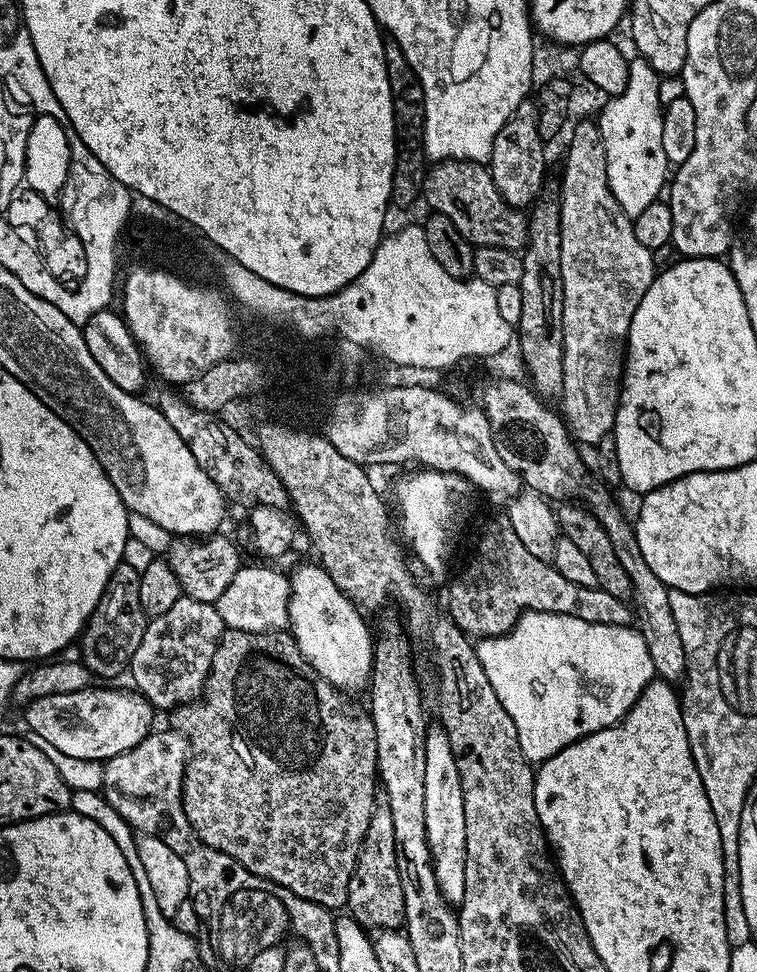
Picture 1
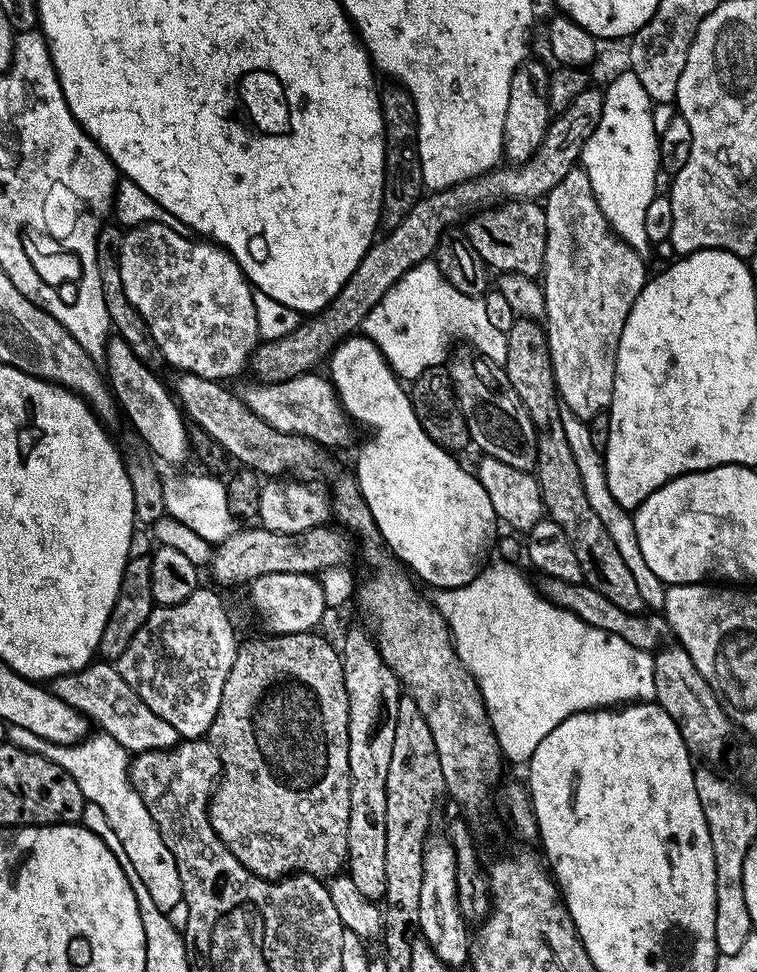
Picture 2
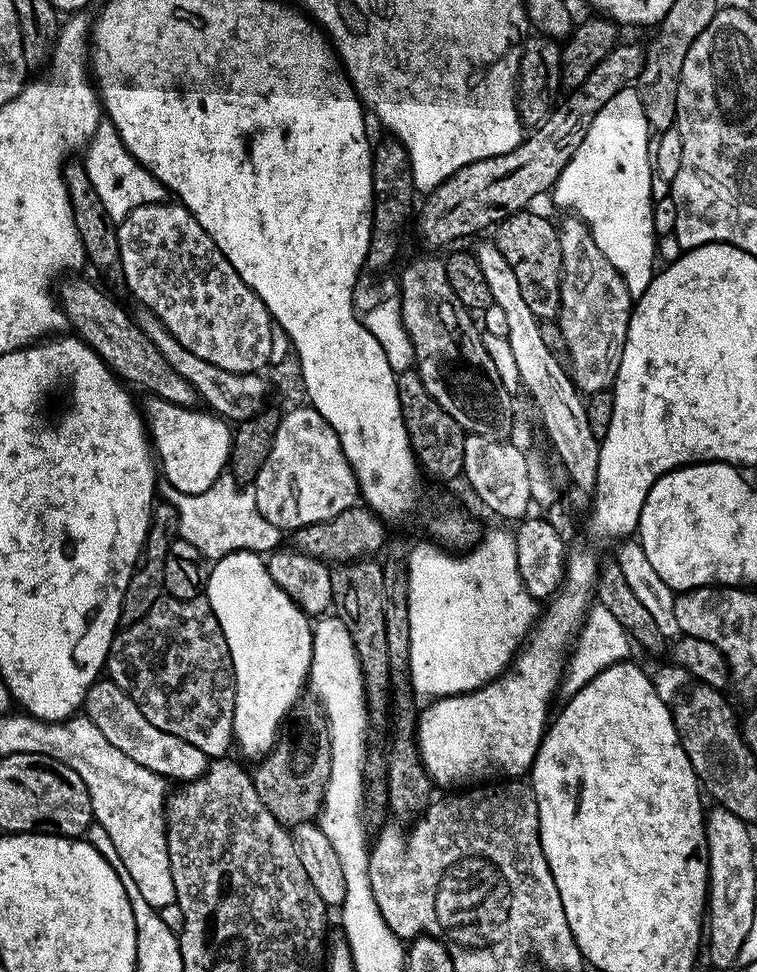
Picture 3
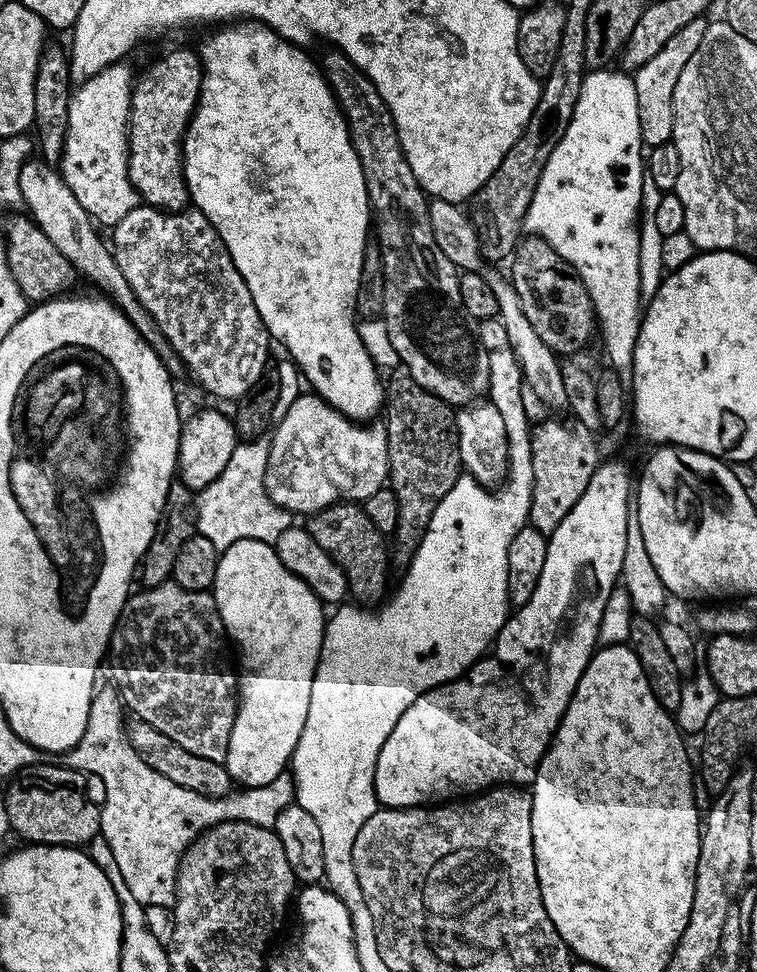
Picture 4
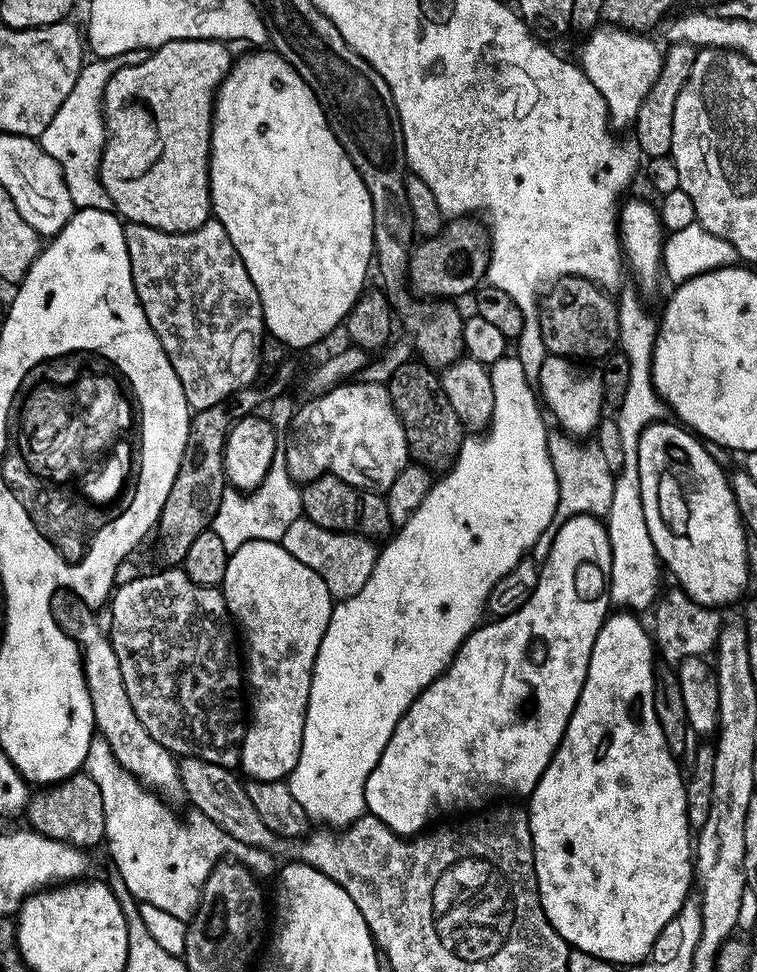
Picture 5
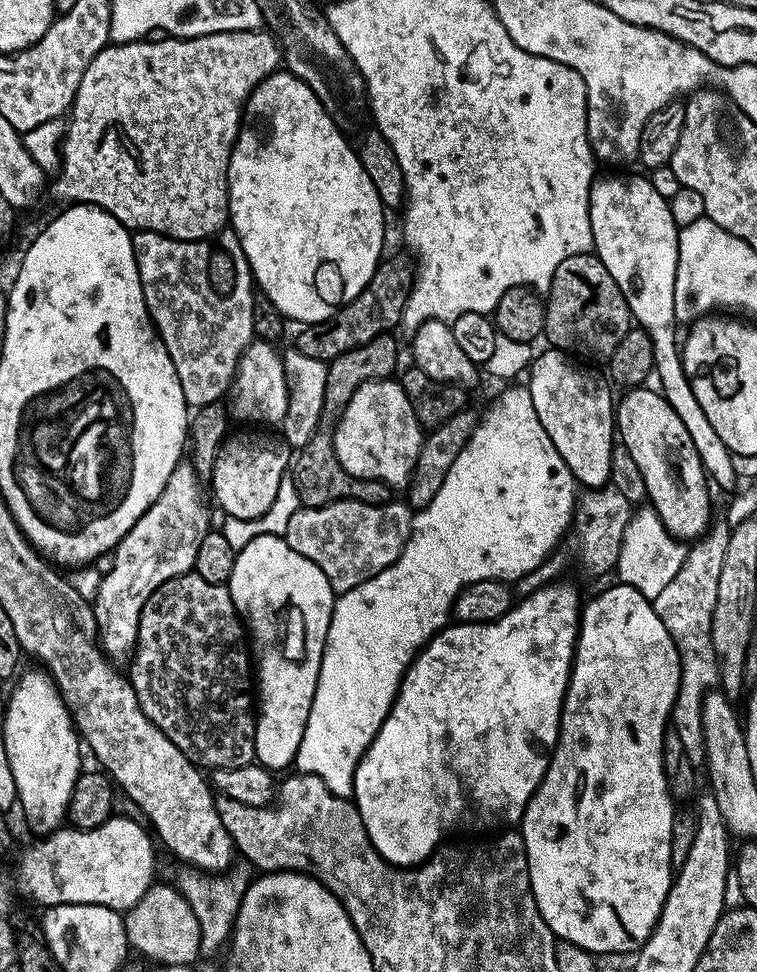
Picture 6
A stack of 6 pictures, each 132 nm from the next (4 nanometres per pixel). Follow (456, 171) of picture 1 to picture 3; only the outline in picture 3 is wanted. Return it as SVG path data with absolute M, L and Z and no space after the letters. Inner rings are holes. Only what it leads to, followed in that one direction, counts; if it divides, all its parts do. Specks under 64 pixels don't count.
M532 211L515 212L496 225L494 243L502 252L502 258L506 258L506 262L510 262L510 270L514 270L514 278L518 278L518 287L522 289L522 298L526 298L526 306L530 306L530 310L537 320L555 321L560 314L560 279L562 278L560 234L555 223L551 224L546 217L539 216L538 213Z

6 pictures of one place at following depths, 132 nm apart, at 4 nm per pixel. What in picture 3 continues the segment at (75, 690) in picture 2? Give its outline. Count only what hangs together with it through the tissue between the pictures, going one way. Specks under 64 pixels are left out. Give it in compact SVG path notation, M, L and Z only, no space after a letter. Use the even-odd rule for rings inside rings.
M98 678L89 686L82 705L83 711L102 730L102 734L126 758L134 758L138 766L146 766L146 770L154 770L154 774L163 776L165 781L187 782L197 780L205 772L210 757L202 754L198 746L190 746L190 742L182 742L182 738L174 738L174 734L166 734L166 730L158 730L140 707L132 701L125 689L118 687L110 678Z

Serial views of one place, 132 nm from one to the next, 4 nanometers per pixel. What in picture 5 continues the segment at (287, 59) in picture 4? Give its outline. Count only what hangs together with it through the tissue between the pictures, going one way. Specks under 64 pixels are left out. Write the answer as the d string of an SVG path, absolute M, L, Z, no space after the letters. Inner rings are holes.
M275 50L268 52L248 52L233 63L216 91L216 103L212 105L212 133L210 134L210 158L208 159L208 177L210 178L210 198L212 199L212 216L230 234L230 242L234 242L234 250L238 250L238 258L246 266L246 274L250 274L250 282L254 282L254 290L258 290L258 298L262 306L265 329L281 340L289 349L308 348L319 342L323 336L339 329L348 318L348 312L354 302L365 291L364 279L368 276L368 267L374 264L374 206L370 198L370 190L366 190L366 182L354 170L354 162L342 150L342 142L330 130L330 122L310 86Z

